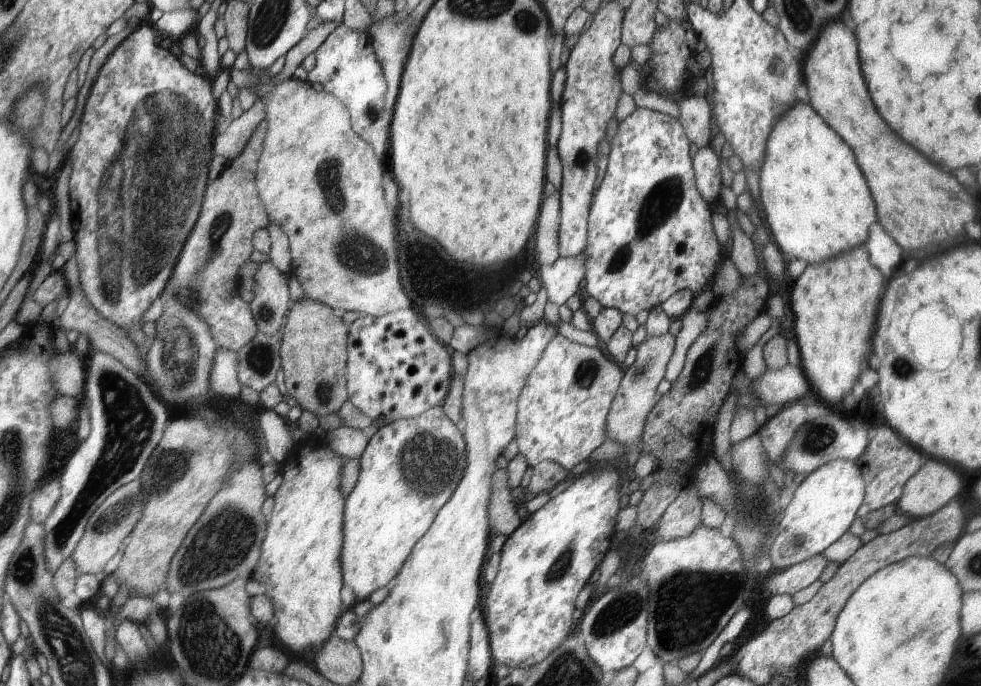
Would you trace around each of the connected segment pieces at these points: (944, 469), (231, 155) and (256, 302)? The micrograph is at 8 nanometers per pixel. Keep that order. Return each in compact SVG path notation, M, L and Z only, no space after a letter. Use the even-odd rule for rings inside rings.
M929 458L906 482L897 510L914 519L932 515L962 490L962 480L954 466Z
M259 100L256 105L246 109L242 116L233 119L230 126L220 132L218 136L214 136L214 156L224 156L226 160L234 160L236 156L240 156L250 140L250 136L256 132L256 126L266 118L266 100Z
M272 260L258 265L254 275L254 298L250 302L250 308L257 319L259 332L274 336L280 330L288 312L288 278L280 274L281 270L272 264Z

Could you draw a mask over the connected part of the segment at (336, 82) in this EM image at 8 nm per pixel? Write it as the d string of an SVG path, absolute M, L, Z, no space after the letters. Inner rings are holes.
M340 23L322 41L314 52L316 65L308 72L307 81L318 82L328 94L338 97L346 108L349 108L354 132L378 146L386 142L386 112L384 112L384 94L386 94L386 78L382 66L376 58L372 38L368 31L356 32L346 24Z

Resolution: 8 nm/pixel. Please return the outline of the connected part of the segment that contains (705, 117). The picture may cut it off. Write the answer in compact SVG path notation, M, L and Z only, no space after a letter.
M694 94L678 98L676 102L681 110L678 119L682 125L685 125L685 131L688 133L690 140L698 148L711 146L713 114L710 99L700 98L700 96Z

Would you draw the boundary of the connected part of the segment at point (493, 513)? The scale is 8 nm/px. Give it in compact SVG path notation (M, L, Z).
M508 470L494 471L493 478L493 495L490 496L490 520L493 521L494 530L498 534L510 536L520 524L522 518L518 516L516 504L512 502L511 492L508 484Z

